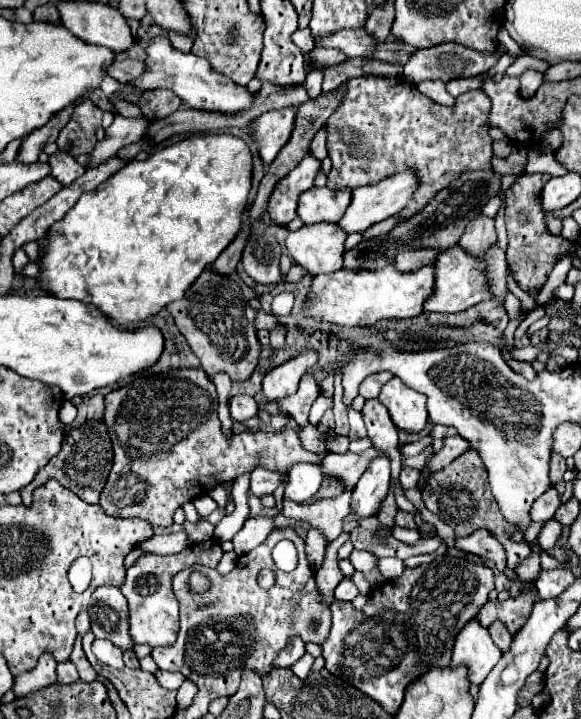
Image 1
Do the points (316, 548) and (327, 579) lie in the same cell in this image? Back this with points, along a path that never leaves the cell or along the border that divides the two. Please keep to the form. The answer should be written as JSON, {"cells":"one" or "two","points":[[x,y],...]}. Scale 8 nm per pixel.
{"cells":"two","points":[[315,570],[318,570],[322,566],[322,563],[324,562],[328,542]]}

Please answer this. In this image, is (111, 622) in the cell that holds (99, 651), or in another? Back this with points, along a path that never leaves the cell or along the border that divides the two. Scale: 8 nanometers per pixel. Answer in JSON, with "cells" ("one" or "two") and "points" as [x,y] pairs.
{"cells":"two","points":[[95,639],[108,640],[111,641],[114,645],[116,645],[116,647],[119,647],[123,651],[123,660],[125,666]]}

